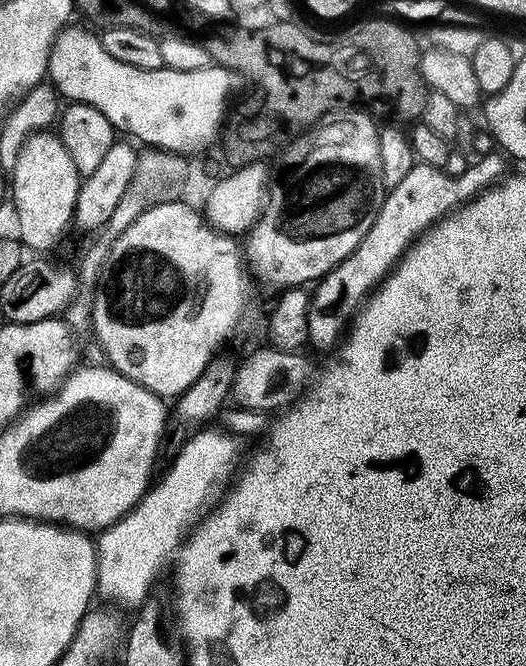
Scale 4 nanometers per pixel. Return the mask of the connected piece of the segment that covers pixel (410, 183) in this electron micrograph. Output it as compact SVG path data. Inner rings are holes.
M415 163L403 180L383 197L375 221L355 251L315 283L310 296L312 313L308 315L305 331L310 346L326 350L337 339L338 342L347 327L348 316L351 317L350 306L363 303L408 252L415 241L414 234L425 233L430 228L426 212L437 212L441 217L446 214L442 209L442 196L454 196L454 192L440 192L442 173L444 170L439 167Z

